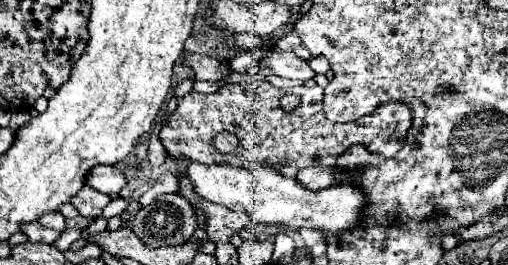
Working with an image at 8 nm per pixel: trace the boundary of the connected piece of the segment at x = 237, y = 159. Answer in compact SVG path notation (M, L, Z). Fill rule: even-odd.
M254 76L254 82L238 82L238 84L224 84L218 92L214 94L198 94L190 92L188 96L180 98L178 108L170 114L166 126L160 132L160 140L166 148L168 154L176 156L186 156L202 164L230 164L230 166L246 166L252 162L260 162L266 166L294 166L294 168L306 168L306 166L322 166L322 168L332 168L336 164L336 158L348 150L354 144L366 146L370 152L384 154L384 158L394 158L398 150L406 142L406 134L412 126L412 110L404 102L384 102L378 112L372 112L364 116L364 122L348 122L348 124L334 124L324 116L322 110L322 88L318 85L308 88L304 85L291 88L277 88L268 84L266 80ZM284 94L300 94L302 104L292 110L284 112L280 108L280 98ZM220 132L232 132L240 140L238 152L232 154L220 154L214 146L214 136Z

